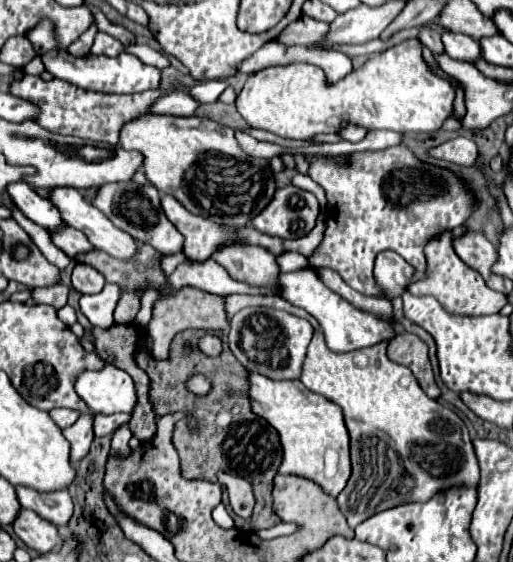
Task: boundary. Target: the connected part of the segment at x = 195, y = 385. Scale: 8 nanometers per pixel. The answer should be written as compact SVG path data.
M193 375L193 377L189 379L187 387L189 387L191 393L197 393L197 395L205 395L205 393L211 389L209 381L207 381L203 375Z

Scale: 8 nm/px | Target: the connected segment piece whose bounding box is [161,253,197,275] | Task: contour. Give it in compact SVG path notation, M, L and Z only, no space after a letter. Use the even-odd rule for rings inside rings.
M179 253L179 255L165 255L165 257L161 259L161 267L163 267L165 275L171 275L171 273L175 271L175 267L179 267L181 263L197 263L197 261L191 261L191 259L185 257L183 253Z

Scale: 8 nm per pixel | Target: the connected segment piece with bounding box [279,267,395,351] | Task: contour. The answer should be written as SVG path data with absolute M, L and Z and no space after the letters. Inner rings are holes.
M311 267L295 271L295 273L281 273L279 275L279 285L281 285L281 297L283 299L287 299L289 303L309 311L319 321L319 325L325 333L327 347L331 351L355 351L355 349L361 349L361 347L375 345L383 339L391 339L395 335L391 323L381 321L375 315L369 315L369 313L363 313L363 311L355 309L343 297L339 297L337 293L327 289L321 283L321 279L317 277L315 269L311 269Z

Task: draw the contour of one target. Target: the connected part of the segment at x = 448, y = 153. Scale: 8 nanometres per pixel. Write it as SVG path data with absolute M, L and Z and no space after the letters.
M457 137L457 139L451 139L435 149L429 151L433 157L439 157L439 159L445 159L445 161L451 161L451 163L457 163L457 165L473 165L475 159L477 159L477 147L471 139L467 137Z

